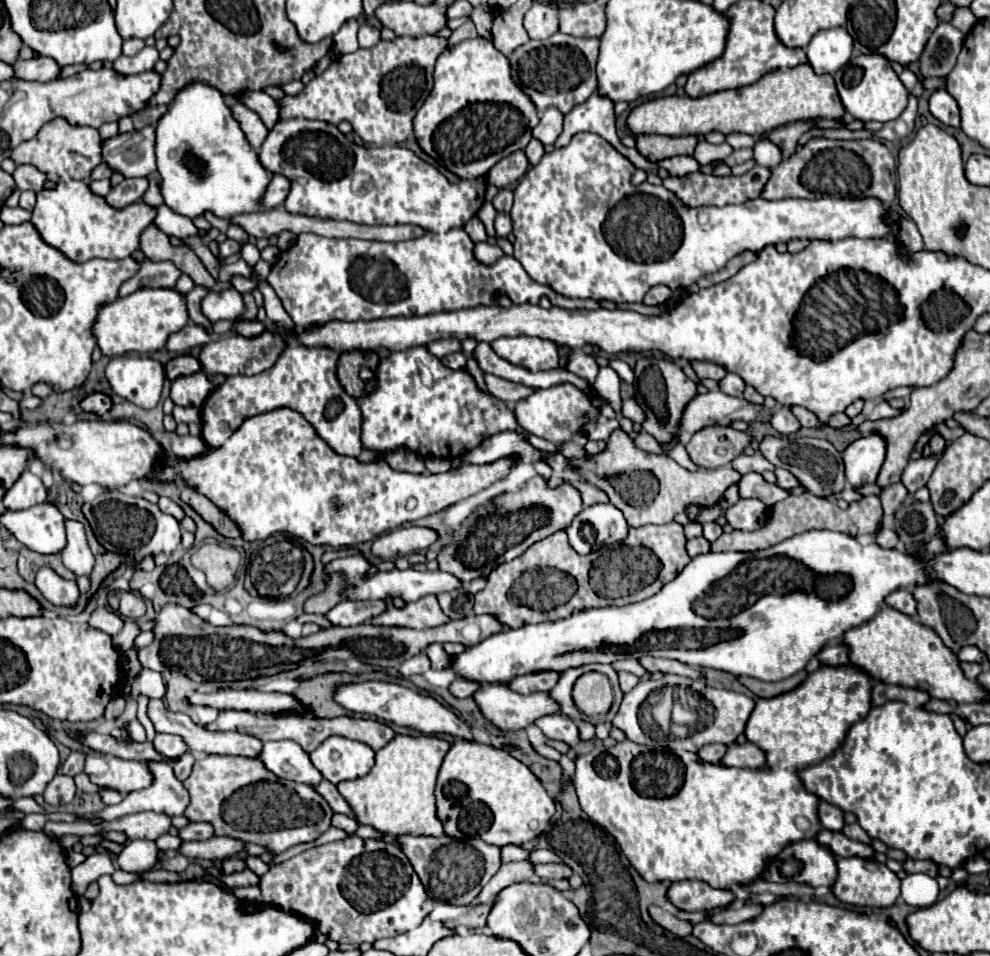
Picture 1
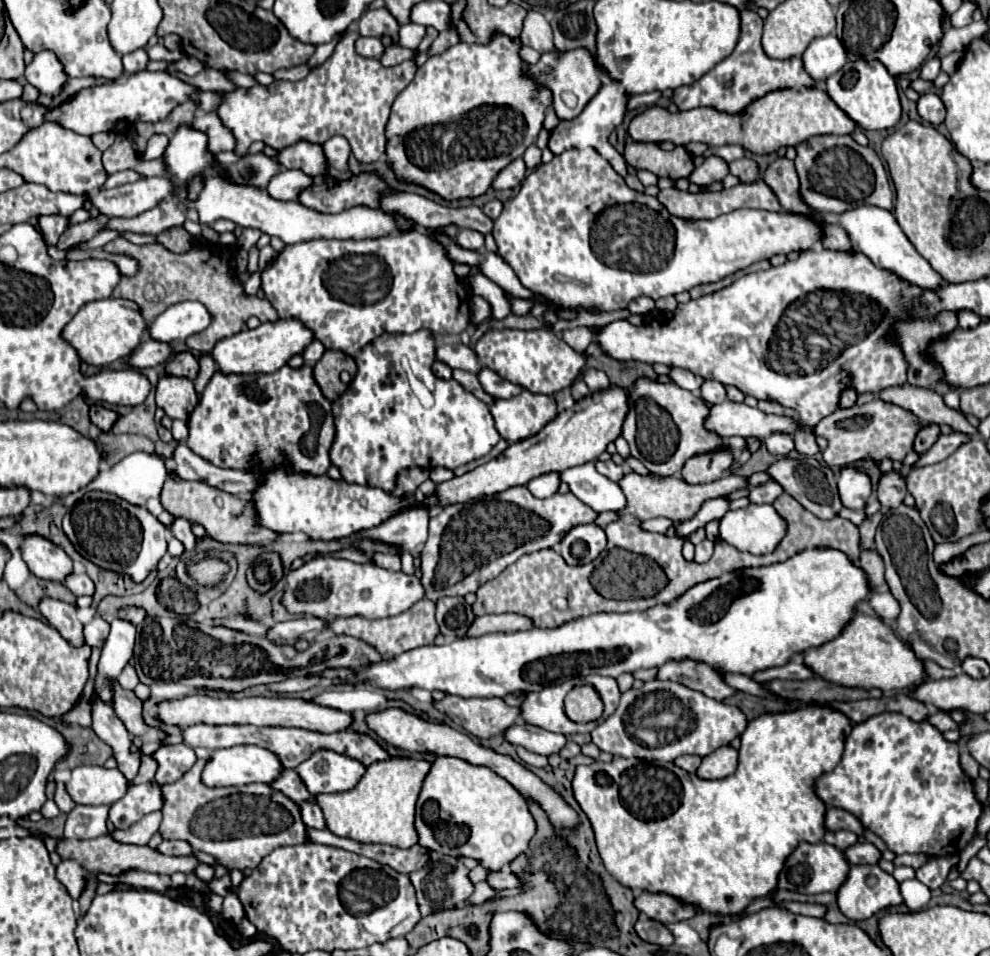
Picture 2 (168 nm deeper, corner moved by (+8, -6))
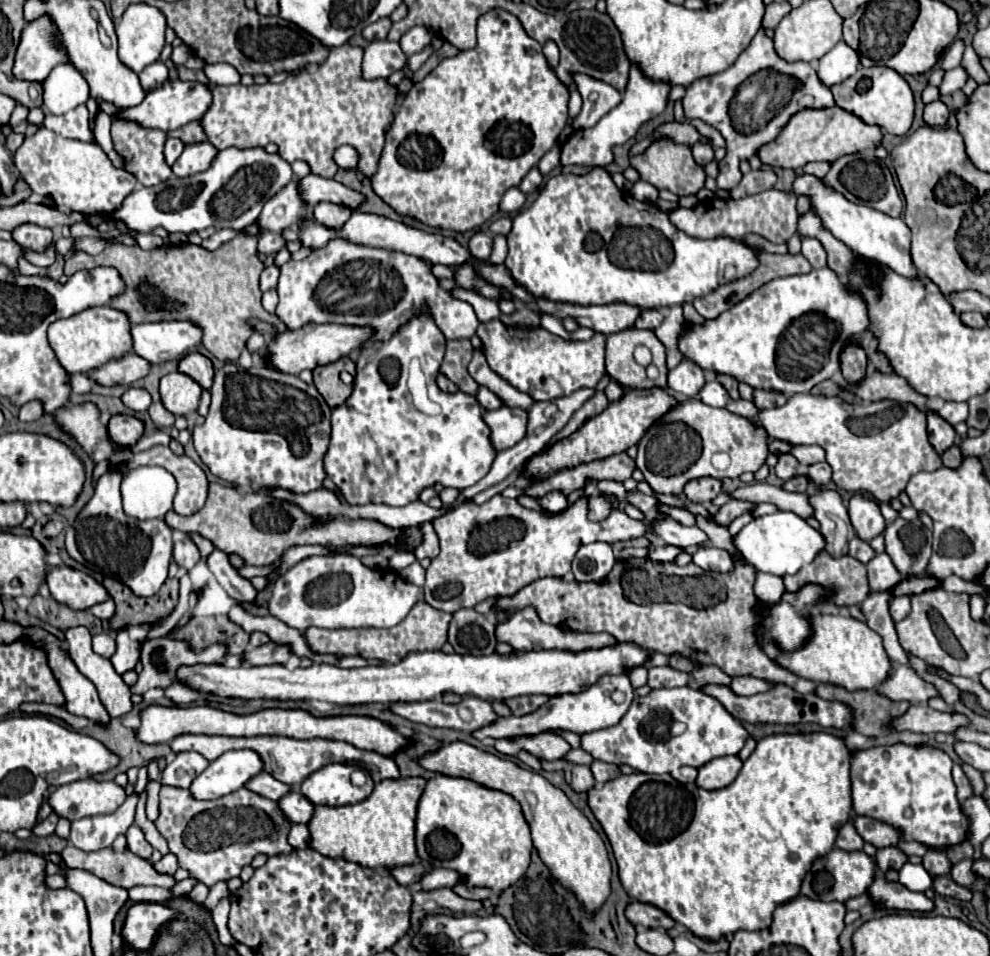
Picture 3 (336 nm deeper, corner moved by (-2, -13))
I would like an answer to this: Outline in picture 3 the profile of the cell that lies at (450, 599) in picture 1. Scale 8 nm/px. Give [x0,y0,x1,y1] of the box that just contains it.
[449,609,495,655]

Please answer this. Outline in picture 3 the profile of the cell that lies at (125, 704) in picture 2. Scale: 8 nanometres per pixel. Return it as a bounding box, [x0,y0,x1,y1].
[65,627,133,717]

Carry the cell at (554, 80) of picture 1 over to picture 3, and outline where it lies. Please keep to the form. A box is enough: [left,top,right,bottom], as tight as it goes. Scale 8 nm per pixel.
[573,73,621,129]

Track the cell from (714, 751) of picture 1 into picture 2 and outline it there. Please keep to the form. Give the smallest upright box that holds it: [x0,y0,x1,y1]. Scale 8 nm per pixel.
[675,756,701,772]

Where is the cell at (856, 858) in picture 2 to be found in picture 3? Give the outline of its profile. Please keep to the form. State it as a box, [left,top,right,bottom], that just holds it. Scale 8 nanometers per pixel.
[875,847,907,871]

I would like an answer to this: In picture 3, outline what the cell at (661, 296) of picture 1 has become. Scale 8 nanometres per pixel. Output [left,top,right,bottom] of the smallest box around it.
[635,309,663,329]

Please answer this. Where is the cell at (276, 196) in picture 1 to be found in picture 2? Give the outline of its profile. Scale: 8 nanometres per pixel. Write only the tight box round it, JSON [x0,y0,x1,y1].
[267,170,313,200]

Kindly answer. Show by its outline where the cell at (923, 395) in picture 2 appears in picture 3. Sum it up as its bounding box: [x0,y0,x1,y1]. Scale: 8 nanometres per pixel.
[847,367,931,411]

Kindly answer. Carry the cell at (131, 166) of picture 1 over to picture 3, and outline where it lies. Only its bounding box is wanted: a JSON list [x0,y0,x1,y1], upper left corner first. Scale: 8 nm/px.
[165,139,185,165]

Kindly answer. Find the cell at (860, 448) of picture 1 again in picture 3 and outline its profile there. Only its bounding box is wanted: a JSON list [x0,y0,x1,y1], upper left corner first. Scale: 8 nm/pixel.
[849,493,885,541]

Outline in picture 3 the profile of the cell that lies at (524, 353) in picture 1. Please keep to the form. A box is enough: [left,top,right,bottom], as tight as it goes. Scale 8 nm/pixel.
[477,319,605,401]

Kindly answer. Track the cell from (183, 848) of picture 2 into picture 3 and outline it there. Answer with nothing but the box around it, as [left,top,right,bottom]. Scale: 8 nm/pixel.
[155,853,179,875]

